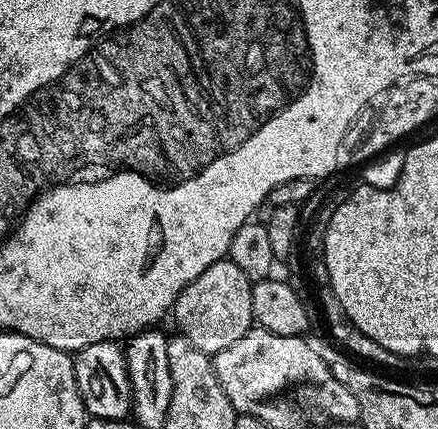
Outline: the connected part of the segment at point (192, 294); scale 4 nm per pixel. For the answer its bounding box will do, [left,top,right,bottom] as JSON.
[174,257,254,356]

